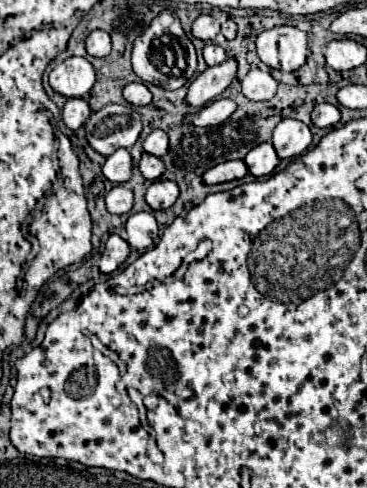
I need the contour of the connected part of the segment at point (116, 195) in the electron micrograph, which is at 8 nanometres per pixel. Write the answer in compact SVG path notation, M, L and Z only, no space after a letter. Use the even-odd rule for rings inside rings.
M114 185L112 191L106 195L106 207L110 213L114 215L124 215L124 213L130 213L132 209L132 203L134 203L134 195L128 187L124 185Z

